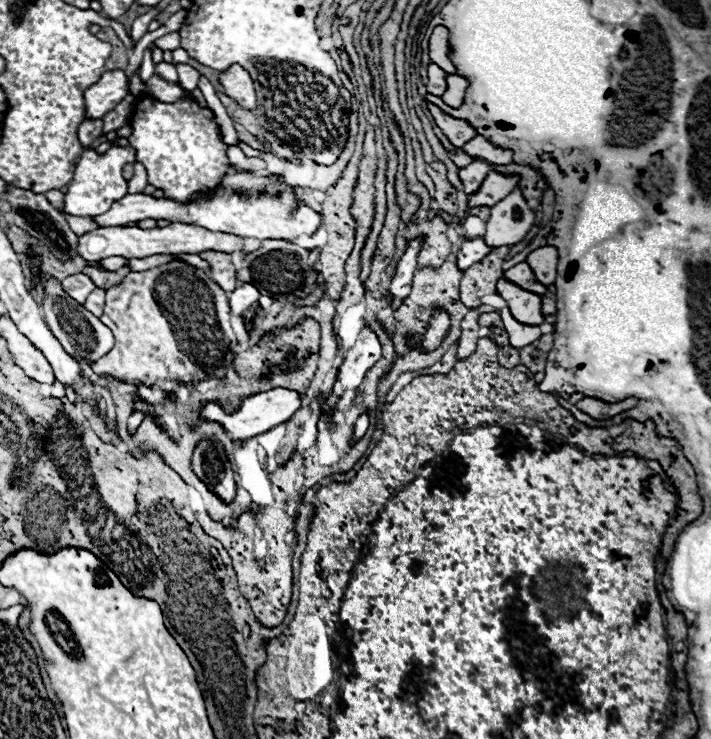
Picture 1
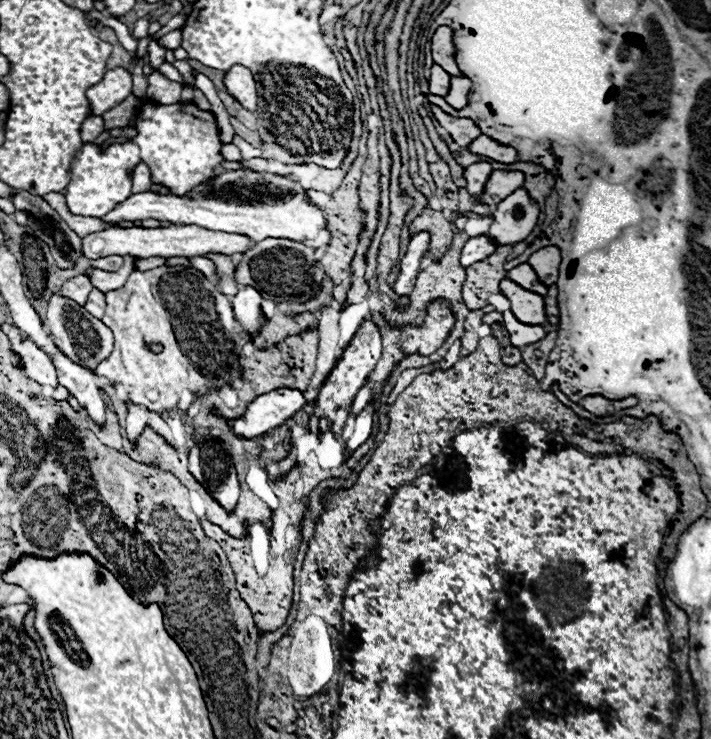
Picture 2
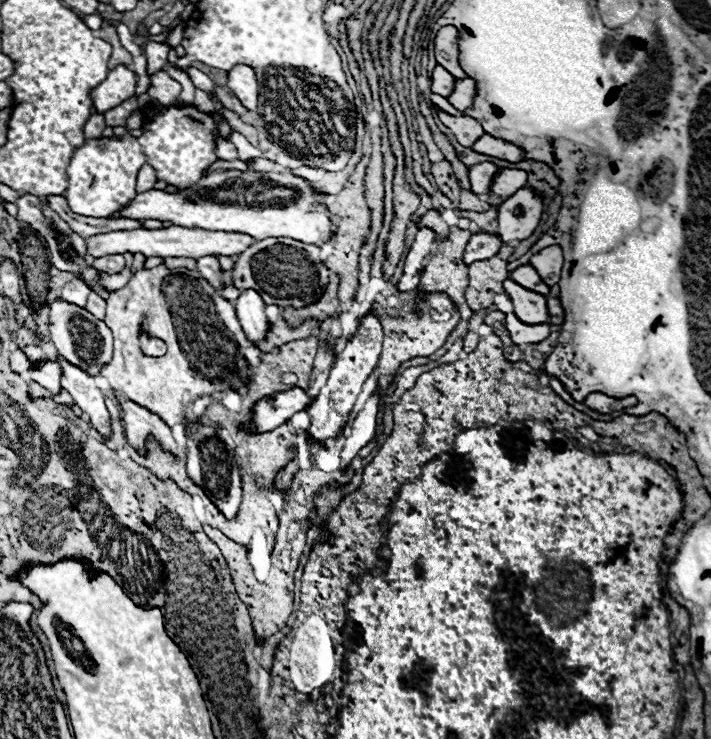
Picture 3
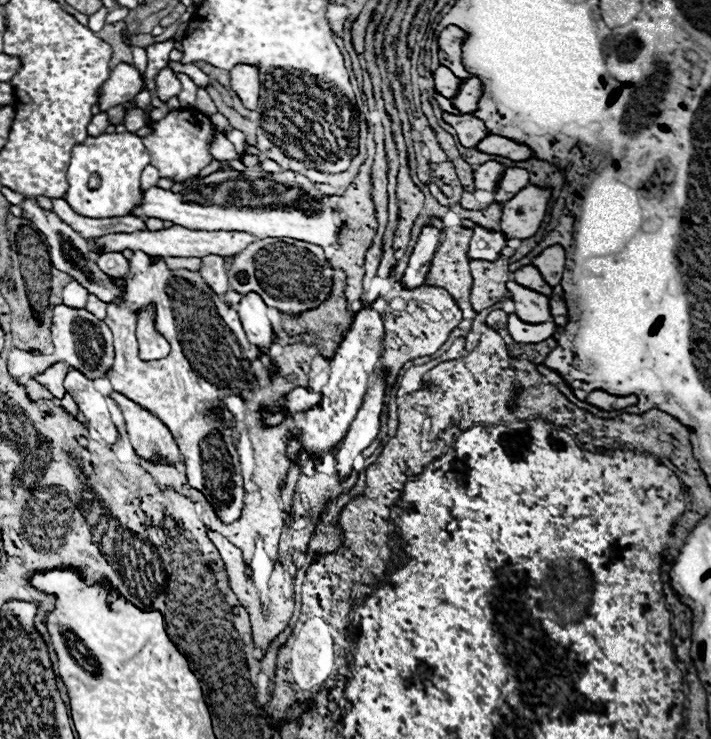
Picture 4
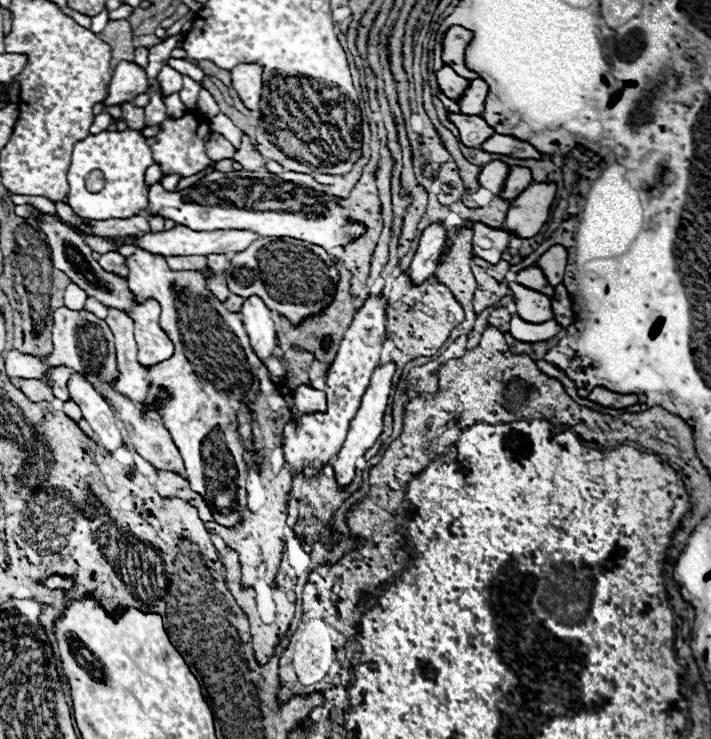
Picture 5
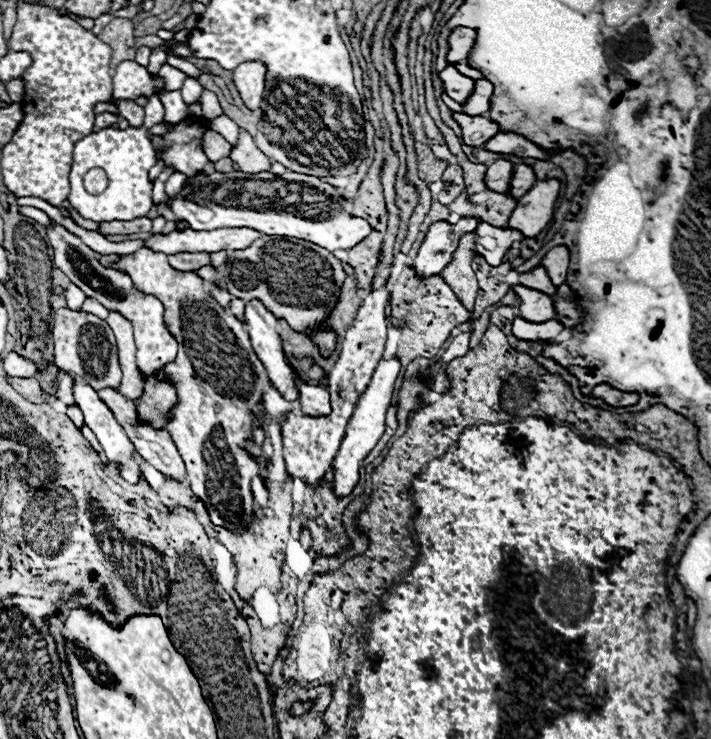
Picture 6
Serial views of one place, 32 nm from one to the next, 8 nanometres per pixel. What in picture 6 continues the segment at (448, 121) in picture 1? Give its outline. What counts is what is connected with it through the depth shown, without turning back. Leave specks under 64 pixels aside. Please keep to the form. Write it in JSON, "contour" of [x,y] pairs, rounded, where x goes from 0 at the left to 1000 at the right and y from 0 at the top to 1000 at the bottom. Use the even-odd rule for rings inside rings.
{"contour":[[[650,152],[636,154],[650,176],[650,192],[655,198],[681,198],[681,189],[689,189],[700,179],[700,168],[692,168],[684,157],[658,157]]]}

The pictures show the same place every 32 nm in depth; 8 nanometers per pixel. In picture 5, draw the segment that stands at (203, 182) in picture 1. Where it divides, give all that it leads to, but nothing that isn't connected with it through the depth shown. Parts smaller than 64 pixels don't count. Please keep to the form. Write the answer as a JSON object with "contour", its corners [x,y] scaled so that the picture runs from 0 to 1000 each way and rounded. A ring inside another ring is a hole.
{"contour":[[[262,152],[253,160],[233,160],[225,168],[225,179],[214,187],[205,187],[208,200],[214,203],[217,222],[225,225],[228,238],[242,238],[250,235],[253,241],[264,241],[287,230],[298,217],[290,208],[290,184],[298,179],[295,176],[295,162],[284,154],[276,152]]]}

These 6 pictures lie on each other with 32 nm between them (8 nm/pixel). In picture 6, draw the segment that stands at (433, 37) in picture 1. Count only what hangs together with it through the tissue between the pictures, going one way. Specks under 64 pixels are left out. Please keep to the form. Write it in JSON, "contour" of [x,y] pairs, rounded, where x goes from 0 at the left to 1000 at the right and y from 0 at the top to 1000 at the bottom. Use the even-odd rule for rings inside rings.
{"contour":[[[653,35],[639,38],[633,43],[633,49],[630,49],[630,73],[627,73],[627,81],[650,103],[672,108],[672,106],[678,106],[678,100],[655,87],[655,78],[658,78],[658,70],[661,70],[664,60],[667,60],[667,51],[669,51],[669,43],[664,38],[653,38]]]}

